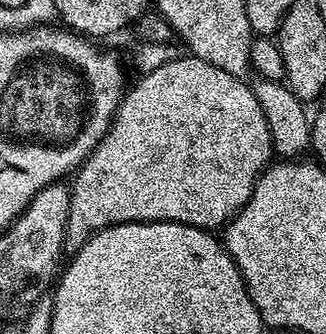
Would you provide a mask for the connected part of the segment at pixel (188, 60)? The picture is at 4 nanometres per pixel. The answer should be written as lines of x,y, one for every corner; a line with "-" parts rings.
191,54
177,55
176,59
166,62
166,66
158,66
158,70
150,70
139,77
136,85
129,87
120,98
120,105
112,116
112,125
106,130
102,142
88,159
80,165
71,181
69,194
69,220
65,226
65,241
69,249
81,248
91,236
95,236
104,228
115,224
149,224
150,222
178,222
189,224
195,228
205,230
220,230
227,225
233,216
238,215
246,206
250,194
256,185
256,179
262,175
273,159
273,142
270,130
267,129
266,117
262,114
262,107
259,105
253,89
243,79
228,74
210,62

